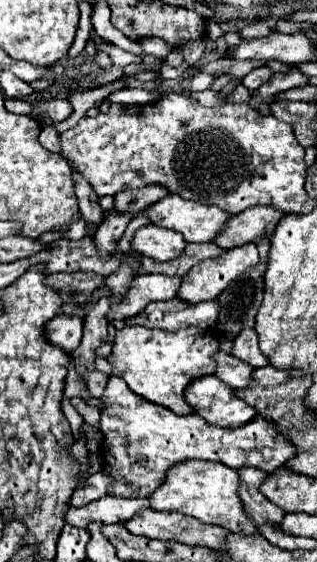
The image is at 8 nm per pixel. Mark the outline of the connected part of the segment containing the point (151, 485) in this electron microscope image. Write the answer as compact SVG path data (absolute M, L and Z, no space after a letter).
M109 376L101 402L99 430L103 434L103 456L111 466L111 496L147 498L159 488L167 468L183 460L213 460L235 470L251 466L271 474L295 456L295 446L261 416L255 416L241 428L209 426L197 414L177 416L171 410L137 396L117 376Z

